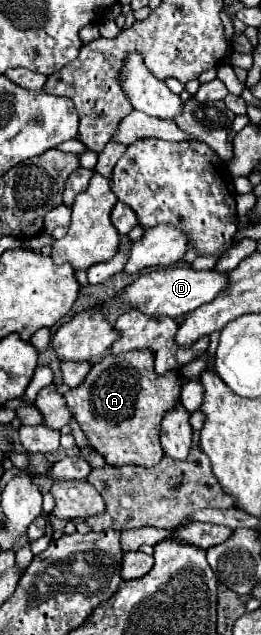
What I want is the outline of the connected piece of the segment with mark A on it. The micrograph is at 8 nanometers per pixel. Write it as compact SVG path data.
M136 349L122 355L110 353L100 359L92 365L84 383L70 389L64 397L80 429L108 465L152 467L164 457L158 439L160 423L164 415L178 405L180 389L182 377L178 371L158 377L158 373L154 373L152 353L148 353L148 349Z

